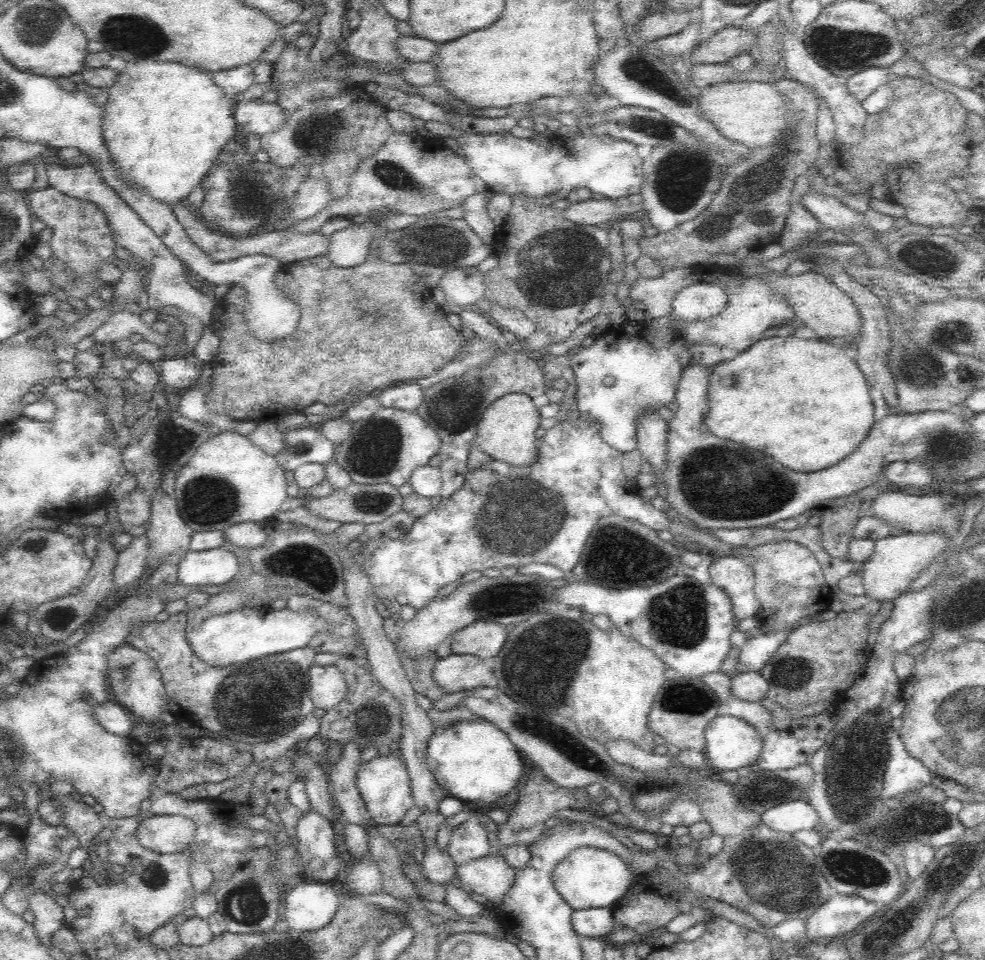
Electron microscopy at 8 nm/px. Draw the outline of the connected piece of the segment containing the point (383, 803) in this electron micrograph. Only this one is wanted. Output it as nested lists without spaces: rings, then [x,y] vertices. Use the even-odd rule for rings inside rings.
[[[392,750],[386,756],[379,755],[370,762],[363,762],[357,772],[357,787],[368,814],[376,825],[399,824],[406,811],[414,806],[410,777],[404,758],[398,751]]]

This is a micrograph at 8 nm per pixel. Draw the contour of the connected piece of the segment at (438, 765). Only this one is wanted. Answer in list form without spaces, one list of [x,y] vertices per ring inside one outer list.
[[[480,719],[435,725],[427,746],[427,766],[446,796],[484,806],[503,800],[524,774],[523,756],[508,735]]]

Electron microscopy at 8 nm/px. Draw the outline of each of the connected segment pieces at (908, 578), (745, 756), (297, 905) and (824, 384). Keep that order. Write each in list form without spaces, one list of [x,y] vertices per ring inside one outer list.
[[[904,532],[876,541],[874,553],[859,568],[864,583],[864,595],[880,603],[884,600],[894,602],[898,595],[908,590],[920,573],[930,567],[936,557],[942,556],[947,551],[949,540],[948,536],[936,532],[928,534]]]
[[[719,714],[712,718],[705,728],[704,754],[712,769],[718,774],[732,774],[732,770],[744,768],[757,763],[758,756],[762,751],[763,735],[750,723],[728,714]]]
[[[297,884],[288,892],[284,904],[289,929],[305,932],[326,926],[340,906],[339,895],[326,884]]]
[[[778,336],[767,339],[760,339],[754,342],[752,346],[747,347],[745,351],[738,353],[738,355],[731,360],[722,361],[709,370],[708,376],[708,406],[705,425],[709,432],[721,440],[730,440],[740,442],[748,448],[754,450],[762,450],[764,454],[772,456],[776,462],[780,462],[782,466],[790,468],[795,472],[819,472],[834,466],[836,462],[840,462],[842,458],[846,458],[848,454],[852,454],[858,448],[860,442],[866,438],[868,430],[874,424],[874,406],[872,406],[872,398],[868,394],[868,384],[864,374],[858,370],[858,364],[846,354],[843,346],[834,346],[826,340],[800,340],[796,336],[788,336],[788,338],[778,338]]]

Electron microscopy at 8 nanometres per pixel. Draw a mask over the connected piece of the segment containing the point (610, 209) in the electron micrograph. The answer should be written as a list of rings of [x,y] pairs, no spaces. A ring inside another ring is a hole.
[[[610,199],[574,200],[562,213],[566,219],[576,224],[606,227],[610,226],[608,222],[615,222],[621,216],[616,206],[618,203]]]

